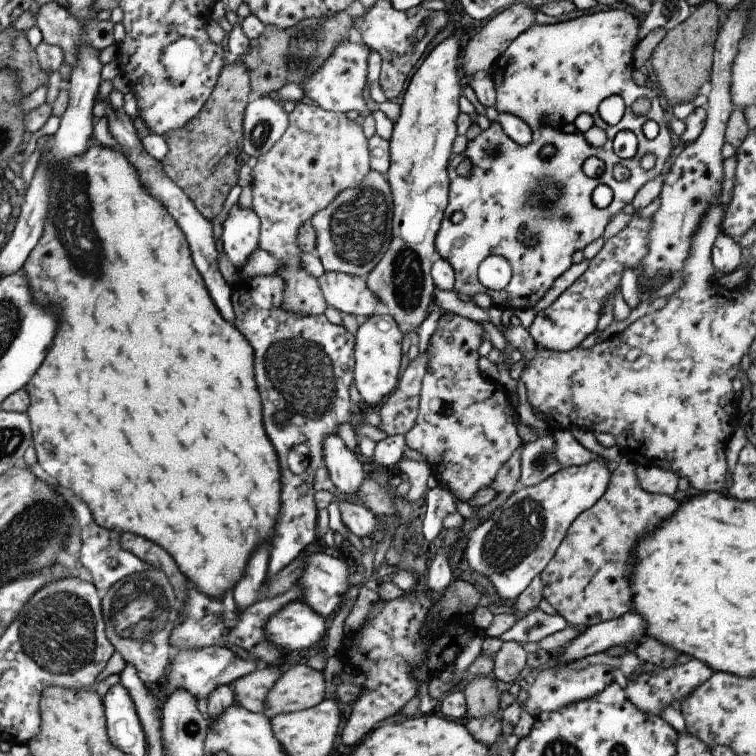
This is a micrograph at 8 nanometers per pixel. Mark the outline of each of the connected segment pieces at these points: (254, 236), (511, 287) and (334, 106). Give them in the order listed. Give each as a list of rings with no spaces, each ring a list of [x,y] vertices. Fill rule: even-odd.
[[[236,203],[230,209],[222,228],[219,247],[239,270],[247,256],[259,247],[259,216],[252,207],[243,207]]]
[[[614,8],[602,10],[593,14],[584,14],[564,22],[556,24],[540,24],[538,21],[530,25],[507,51],[496,59],[488,71],[496,88],[497,97],[494,101],[494,108],[499,113],[513,114],[521,118],[531,128],[532,142],[527,145],[518,145],[508,135],[503,134],[498,121],[492,121],[489,128],[483,130],[473,140],[467,142],[466,149],[461,155],[454,156],[449,160],[447,171],[449,174],[448,204],[444,209],[444,216],[435,238],[435,247],[441,258],[447,260],[455,272],[455,283],[453,291],[458,297],[471,299],[478,293],[486,293],[493,300],[493,306],[504,309],[526,310],[534,308],[536,302],[548,292],[550,286],[558,276],[566,272],[572,266],[572,254],[576,250],[583,250],[593,240],[600,238],[608,222],[614,218],[626,204],[630,204],[636,192],[656,176],[666,173],[668,158],[672,152],[672,140],[670,139],[670,128],[666,124],[664,116],[666,113],[660,105],[658,93],[648,87],[641,87],[632,79],[633,54],[638,46],[639,31],[641,24],[638,18],[626,10]],[[611,94],[619,94],[626,103],[626,112],[622,120],[615,125],[609,125],[598,116],[599,104]],[[641,96],[650,100],[650,110],[645,116],[636,116],[632,112],[632,103]],[[585,112],[595,120],[594,126],[606,131],[608,140],[601,147],[591,146],[585,139],[582,131],[573,127],[574,120],[579,114]],[[543,117],[549,117],[545,125],[540,121]],[[646,121],[658,123],[659,133],[656,138],[649,139],[643,133],[643,126]],[[620,130],[631,130],[637,136],[637,154],[630,160],[618,157],[612,149],[614,136]],[[544,146],[554,147],[555,153],[551,157],[540,157],[540,150]],[[647,152],[656,155],[656,164],[651,169],[643,169],[640,166],[640,159]],[[596,156],[605,164],[605,168],[595,178],[589,178],[582,171],[582,164],[586,158]],[[461,159],[470,160],[472,170],[470,175],[463,177],[456,174],[456,167]],[[616,164],[622,164],[631,172],[630,178],[619,182],[612,175],[612,169]],[[542,183],[554,183],[560,187],[561,195],[556,201],[542,203],[536,201],[535,196],[539,193],[539,186]],[[598,184],[606,184],[613,190],[612,205],[603,209],[596,207],[592,201],[592,192]],[[462,212],[464,220],[455,224],[452,222],[452,214]],[[526,238],[536,238],[534,246],[524,243]],[[498,255],[505,258],[512,267],[510,282],[501,291],[491,291],[486,288],[477,275],[480,263],[489,256]]]
[[[350,39],[339,42],[324,64],[308,75],[303,80],[303,84],[299,84],[305,92],[305,99],[314,102],[324,110],[335,113],[357,110],[359,114],[362,113],[364,116],[371,114],[372,112],[368,110],[366,102],[362,98],[362,90],[366,86],[366,75],[368,74],[368,56],[371,51],[366,45],[353,43]]]

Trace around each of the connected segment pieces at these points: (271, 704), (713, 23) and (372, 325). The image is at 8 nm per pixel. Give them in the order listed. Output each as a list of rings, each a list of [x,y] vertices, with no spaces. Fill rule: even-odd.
[[[307,664],[295,665],[282,673],[274,686],[268,691],[265,696],[263,713],[266,718],[271,719],[280,713],[291,713],[312,708],[324,701],[326,692],[331,692],[329,690],[323,678],[323,671],[314,670]]]
[[[714,1],[693,7],[690,16],[674,28],[668,29],[662,41],[653,49],[650,58],[652,68],[671,107],[696,98],[700,87],[709,81],[715,42],[719,33],[719,14],[718,3]]]
[[[374,313],[361,320],[355,334],[353,387],[360,394],[363,407],[368,404],[368,409],[370,406],[373,410],[377,409],[382,400],[395,391],[405,365],[405,358],[402,356],[402,338],[403,332],[390,313]]]

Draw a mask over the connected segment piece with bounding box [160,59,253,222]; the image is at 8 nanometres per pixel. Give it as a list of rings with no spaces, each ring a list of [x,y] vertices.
[[[237,59],[226,62],[210,98],[199,113],[184,128],[163,136],[169,153],[160,165],[196,205],[197,211],[210,222],[222,212],[228,192],[238,182],[242,165],[238,156],[243,151],[243,116],[252,98],[247,66]]]

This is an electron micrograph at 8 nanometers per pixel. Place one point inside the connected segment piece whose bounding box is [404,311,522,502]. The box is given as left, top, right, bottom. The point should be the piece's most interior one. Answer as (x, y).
(466, 426)

